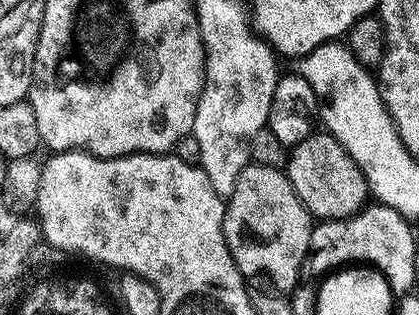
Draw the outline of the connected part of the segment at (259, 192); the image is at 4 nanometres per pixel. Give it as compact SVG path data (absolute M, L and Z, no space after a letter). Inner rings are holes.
M257 163L244 167L236 179L234 193L226 199L224 240L234 265L245 277L265 275L280 293L291 292L301 282L300 271L302 275L310 254L308 246L312 240L313 226L312 214L304 208L302 201L298 201L298 193L294 193L287 174L278 167L263 167Z

